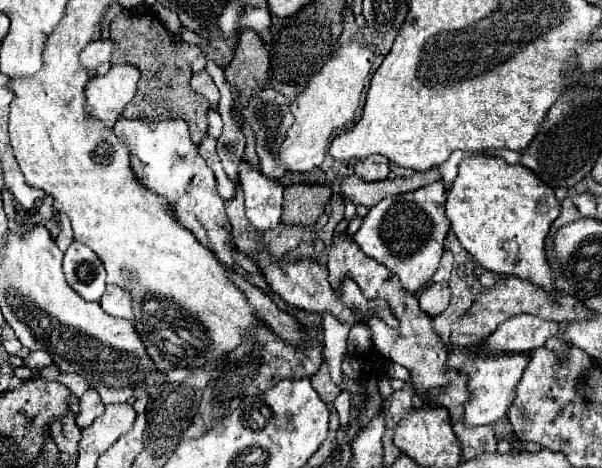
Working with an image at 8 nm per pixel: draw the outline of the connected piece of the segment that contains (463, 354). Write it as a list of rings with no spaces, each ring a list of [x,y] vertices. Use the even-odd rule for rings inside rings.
[[[454,349],[450,353],[446,367],[468,377],[466,385],[470,391],[470,399],[468,403],[464,403],[464,425],[466,427],[490,425],[508,413],[508,403],[512,401],[520,375],[524,373],[524,365],[528,365],[528,355],[524,353],[488,355],[476,349]]]

